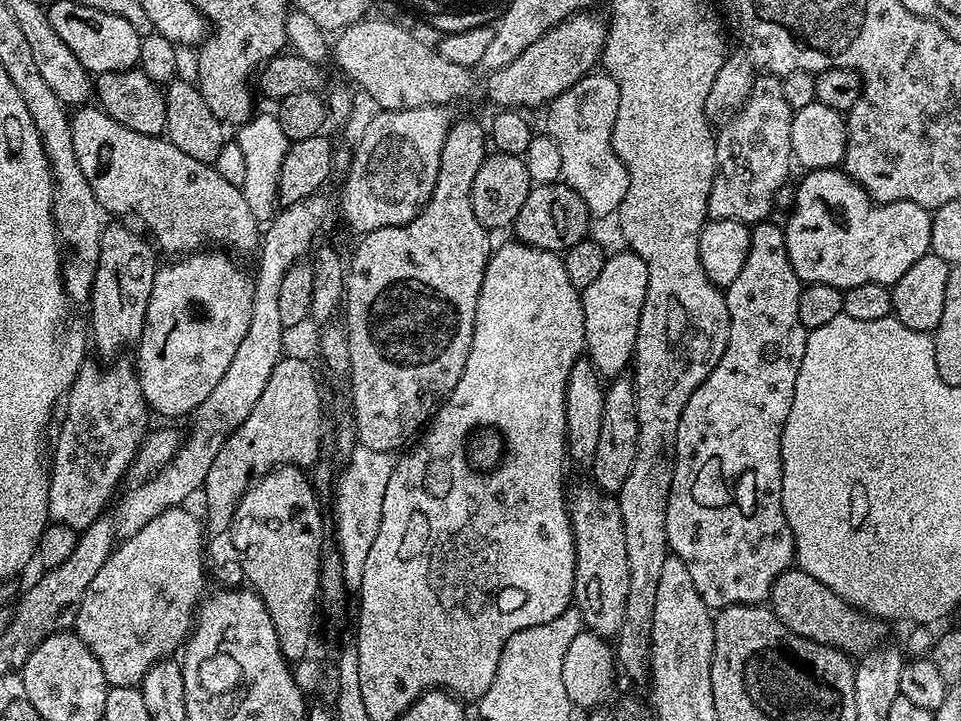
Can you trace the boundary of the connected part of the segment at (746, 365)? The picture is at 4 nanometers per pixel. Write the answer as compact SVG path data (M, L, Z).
M757 223L752 228L750 254L738 278L726 286L730 334L726 350L710 374L690 394L678 422L676 461L666 506L666 534L671 555L677 556L690 573L694 590L709 610L732 604L763 605L781 574L793 567L796 543L782 506L782 434L802 358L806 354L809 329L798 322L798 298L802 282L786 254L786 238L779 223Z

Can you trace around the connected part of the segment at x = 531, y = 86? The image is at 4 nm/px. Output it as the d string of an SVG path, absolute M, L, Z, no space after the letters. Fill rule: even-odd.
M583 12L569 16L531 43L514 62L494 69L486 84L487 96L500 108L542 106L576 84L593 69L595 62L597 65L607 36L605 19L592 14Z

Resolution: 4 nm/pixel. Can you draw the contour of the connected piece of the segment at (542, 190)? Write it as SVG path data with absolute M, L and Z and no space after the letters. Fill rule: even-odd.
M563 182L537 183L530 190L530 194L526 194L526 203L522 210L518 210L518 218L514 225L515 239L521 244L528 244L531 248L562 254L567 248L589 235L588 223L590 217L586 202L582 202L582 198L570 185Z

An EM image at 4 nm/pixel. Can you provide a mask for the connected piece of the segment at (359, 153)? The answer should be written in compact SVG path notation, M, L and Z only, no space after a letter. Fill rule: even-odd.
M434 105L400 111L380 110L365 126L364 133L356 144L356 152L351 153L351 160L343 173L344 189L340 192L340 208L356 234L373 232L386 226L408 224L423 210L438 178L438 166L446 134L454 123L454 116L447 111L447 107Z

